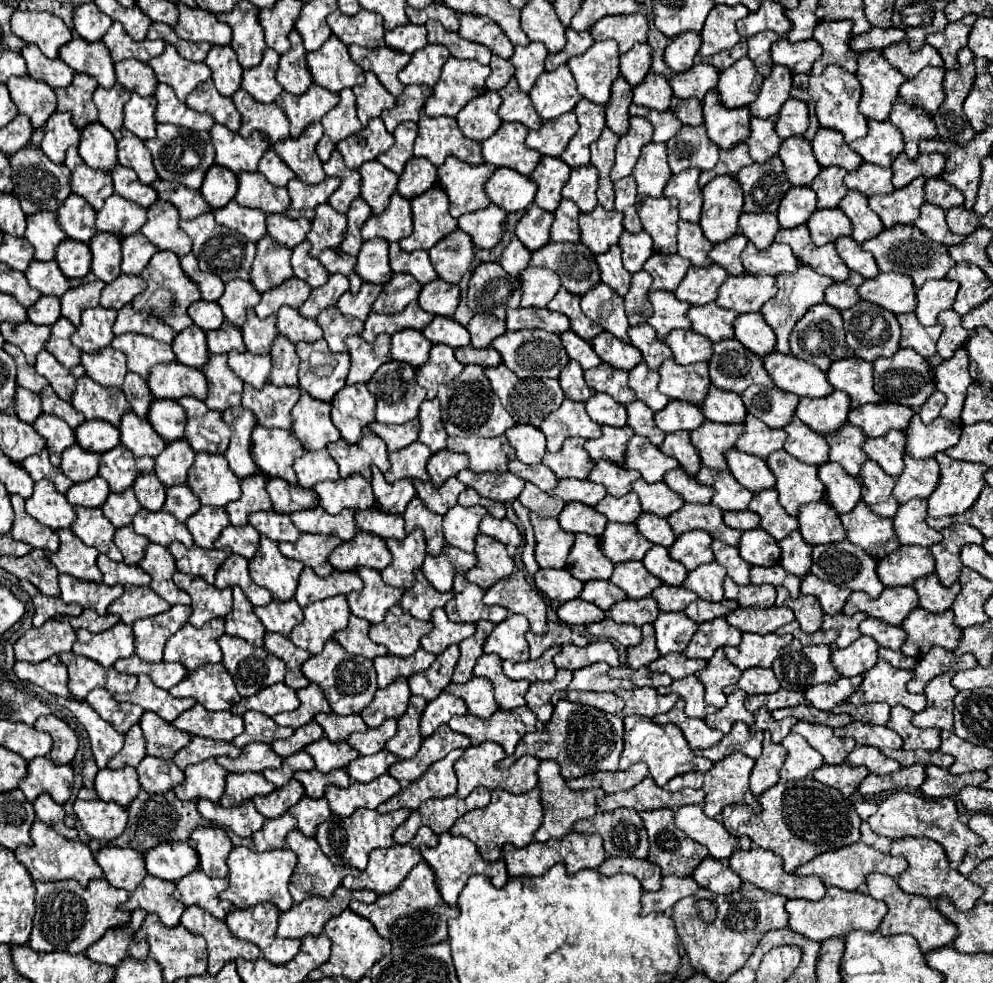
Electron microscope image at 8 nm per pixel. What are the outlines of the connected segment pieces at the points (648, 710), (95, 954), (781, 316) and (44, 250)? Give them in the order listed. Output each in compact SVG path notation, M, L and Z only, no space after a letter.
M635 688L635 690L619 690L615 692L625 700L625 708L619 712L621 718L625 716L645 716L653 718L661 712L667 712L679 700L677 694L661 696L655 688Z
M135 910L131 916L131 922L123 928L115 928L103 936L103 940L97 940L91 944L91 948L85 952L95 962L105 962L109 966L117 966L125 958L145 960L149 954L147 942L133 942L133 934L141 928L147 912Z
M801 266L795 274L779 274L775 282L777 282L777 294L771 300L767 300L767 304L763 304L761 314L777 336L777 350L781 354L789 354L789 334L793 330L793 324L797 324L811 306L821 304L825 300L825 290L833 284L833 280L823 274L817 274L813 268Z
M37 212L27 216L25 238L35 248L35 260L55 260L55 248L67 240L65 232L55 222L53 212Z

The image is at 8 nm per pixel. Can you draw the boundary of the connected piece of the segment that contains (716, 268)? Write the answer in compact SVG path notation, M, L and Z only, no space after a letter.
M711 264L707 268L691 266L681 280L675 296L689 304L707 304L717 298L717 290L727 280L727 272L719 264Z

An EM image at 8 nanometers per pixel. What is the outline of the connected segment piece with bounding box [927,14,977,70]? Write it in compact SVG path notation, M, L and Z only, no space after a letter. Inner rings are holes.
M967 14L965 18L947 24L947 28L943 32L927 36L927 44L931 44L933 48L939 50L939 54L945 62L945 70L955 70L957 68L957 52L963 46L967 46L969 32L971 32L975 20L977 20L975 14Z

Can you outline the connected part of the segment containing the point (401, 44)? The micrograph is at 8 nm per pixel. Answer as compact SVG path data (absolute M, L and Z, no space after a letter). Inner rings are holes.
M403 24L385 32L385 42L389 48L413 54L427 46L427 30L419 24Z

